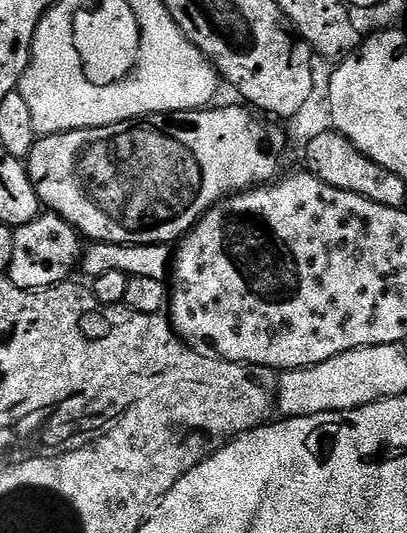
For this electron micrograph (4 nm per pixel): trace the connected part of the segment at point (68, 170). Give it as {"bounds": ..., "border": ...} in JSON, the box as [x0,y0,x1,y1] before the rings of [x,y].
{"bounds":[28,106,284,244],"border":[[[240,106],[175,111],[106,127],[46,135],[38,138],[28,157],[29,179],[42,204],[52,214],[67,220],[86,240],[176,244],[224,196],[274,182],[282,174],[284,133],[273,124],[276,122],[266,121],[248,106]]]}

